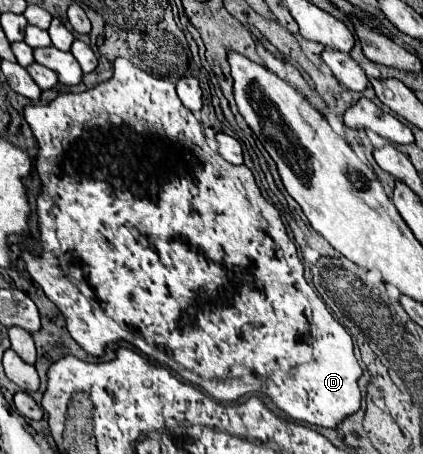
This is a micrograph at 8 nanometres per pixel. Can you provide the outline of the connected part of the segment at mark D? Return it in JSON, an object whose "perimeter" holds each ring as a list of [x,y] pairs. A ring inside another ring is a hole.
{"perimeter":[[[117,59],[111,79],[83,93],[59,93],[49,105],[27,105],[23,109],[23,117],[37,141],[35,169],[41,181],[41,193],[36,200],[36,214],[39,219],[38,239],[41,249],[39,253],[31,253],[25,245],[19,245],[21,261],[25,263],[25,269],[29,271],[33,281],[37,281],[37,285],[45,291],[47,299],[59,309],[69,335],[83,351],[101,357],[109,343],[127,341],[147,359],[169,367],[183,381],[207,391],[221,403],[235,401],[245,393],[259,393],[271,399],[285,417],[327,429],[335,429],[345,417],[353,415],[359,409],[361,393],[357,381],[363,371],[353,355],[351,335],[329,313],[315,289],[307,285],[295,243],[289,239],[277,207],[263,199],[253,173],[245,165],[235,167],[227,163],[219,153],[209,149],[199,121],[195,121],[193,113],[181,103],[171,81],[151,77],[131,61]],[[58,249],[61,255],[71,257],[71,263],[59,265],[56,257]]]}

